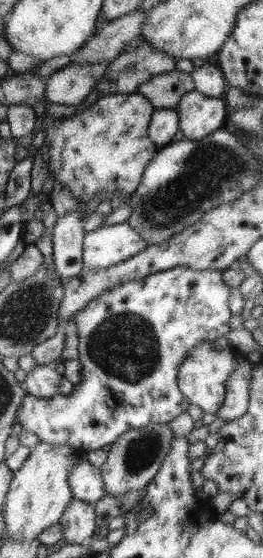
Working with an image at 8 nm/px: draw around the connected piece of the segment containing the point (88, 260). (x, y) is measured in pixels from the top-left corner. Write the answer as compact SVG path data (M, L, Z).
M126 221L103 225L84 235L82 271L103 269L131 259L148 243Z

